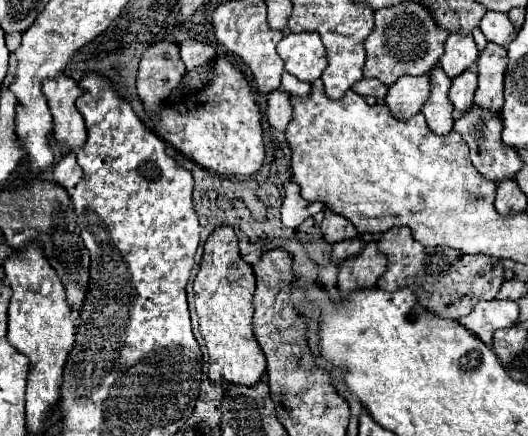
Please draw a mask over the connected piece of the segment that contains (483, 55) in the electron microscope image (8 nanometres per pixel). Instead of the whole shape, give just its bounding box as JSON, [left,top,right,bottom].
[474,42,508,112]

